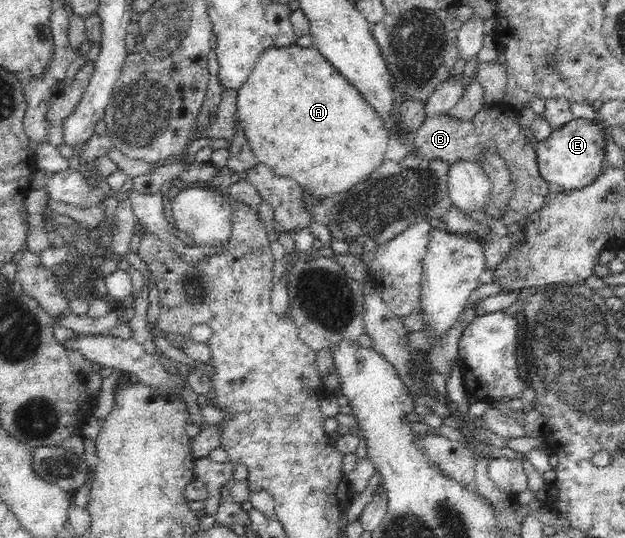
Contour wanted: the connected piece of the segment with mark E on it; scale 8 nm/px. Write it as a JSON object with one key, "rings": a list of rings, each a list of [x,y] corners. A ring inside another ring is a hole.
{"rings":[[[575,118],[552,131],[548,139],[538,142],[536,156],[541,177],[561,190],[580,189],[596,181],[603,170],[606,155],[606,130],[594,120]]]}

